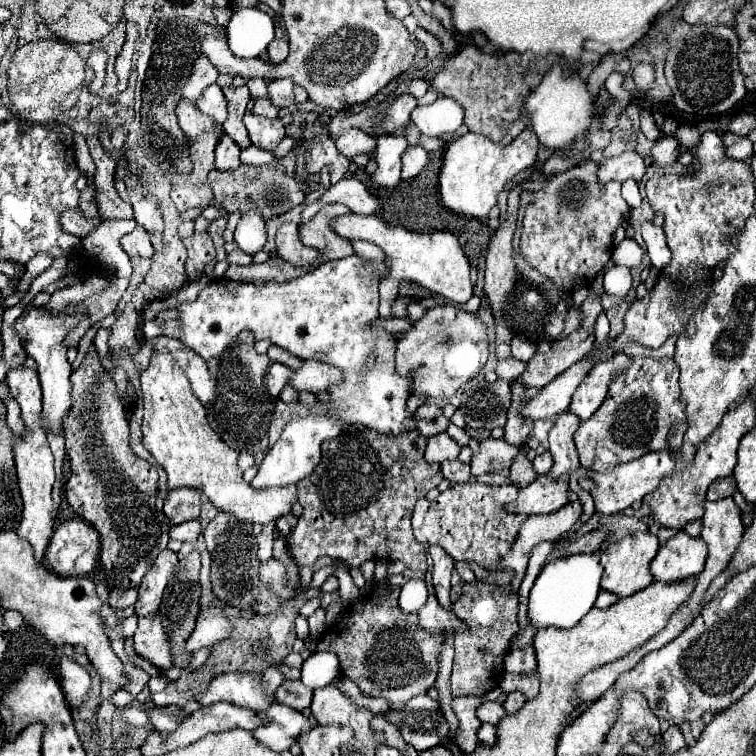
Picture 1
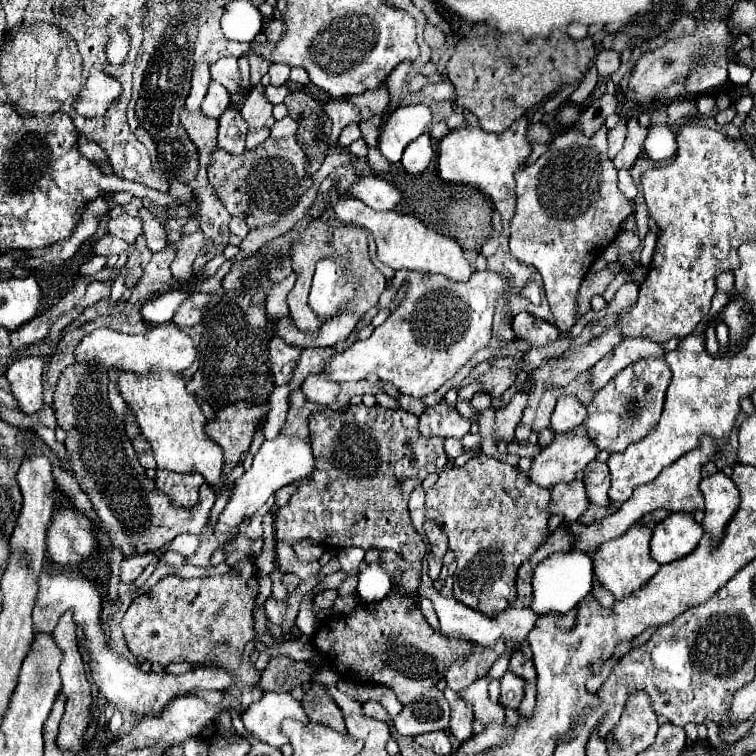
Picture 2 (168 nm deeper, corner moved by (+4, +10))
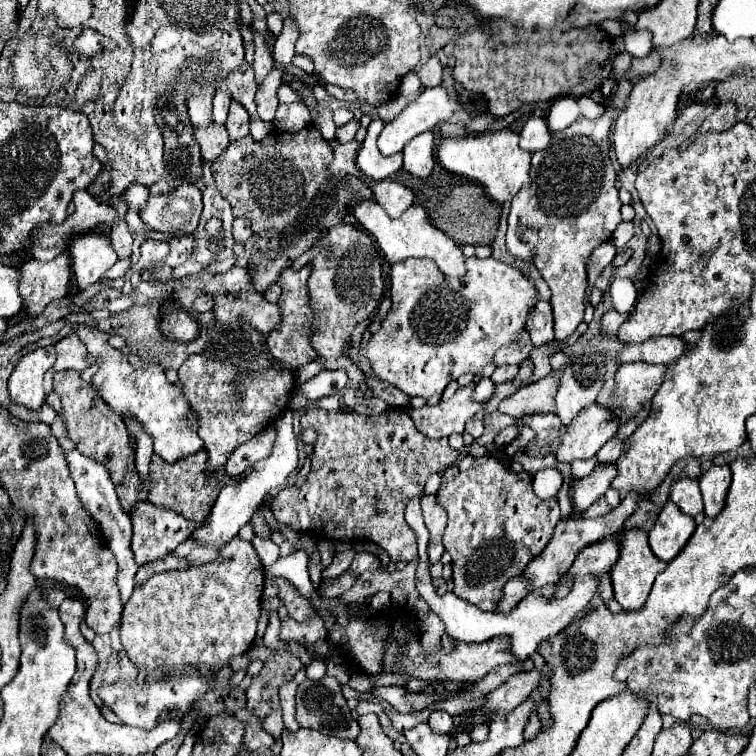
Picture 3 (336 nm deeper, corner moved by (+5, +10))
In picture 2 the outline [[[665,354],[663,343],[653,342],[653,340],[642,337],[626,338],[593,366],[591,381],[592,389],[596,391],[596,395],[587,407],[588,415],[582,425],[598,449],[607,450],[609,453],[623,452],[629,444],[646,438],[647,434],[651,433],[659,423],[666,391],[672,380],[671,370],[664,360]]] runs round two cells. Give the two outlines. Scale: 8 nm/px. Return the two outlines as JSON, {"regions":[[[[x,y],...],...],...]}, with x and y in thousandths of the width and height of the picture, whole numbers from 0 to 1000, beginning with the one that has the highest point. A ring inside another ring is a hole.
{"regions":[[[[828,447],[798,471],[783,487],[783,515],[792,517],[829,484],[852,474],[880,472],[877,454],[864,452],[856,447]]],[[[878,472],[852,474],[817,492],[795,516],[788,517],[786,529],[776,538],[778,549],[770,562],[780,581],[786,583],[786,589],[794,595],[803,595],[806,599],[820,599],[827,597],[832,587],[854,579],[874,554],[881,517],[888,503],[889,493],[885,483],[880,480]]]]}

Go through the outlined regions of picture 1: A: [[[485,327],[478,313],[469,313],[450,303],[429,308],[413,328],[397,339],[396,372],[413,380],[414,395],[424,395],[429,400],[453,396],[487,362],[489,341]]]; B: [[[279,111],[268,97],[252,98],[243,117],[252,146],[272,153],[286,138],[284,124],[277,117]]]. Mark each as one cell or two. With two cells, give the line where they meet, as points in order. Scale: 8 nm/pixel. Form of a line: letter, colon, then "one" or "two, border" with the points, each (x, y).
A: one
B: two, border (248, 110), (258, 115), (276, 117)

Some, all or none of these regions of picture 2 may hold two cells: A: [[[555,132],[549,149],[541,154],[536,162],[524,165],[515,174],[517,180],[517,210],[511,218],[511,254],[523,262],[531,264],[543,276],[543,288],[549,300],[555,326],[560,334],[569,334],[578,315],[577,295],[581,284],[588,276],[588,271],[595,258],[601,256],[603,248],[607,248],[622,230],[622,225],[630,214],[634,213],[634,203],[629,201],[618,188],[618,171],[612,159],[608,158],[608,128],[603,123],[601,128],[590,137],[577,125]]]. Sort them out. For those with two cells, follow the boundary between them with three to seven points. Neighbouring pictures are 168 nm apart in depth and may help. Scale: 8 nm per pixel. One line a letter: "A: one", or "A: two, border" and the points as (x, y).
A: one

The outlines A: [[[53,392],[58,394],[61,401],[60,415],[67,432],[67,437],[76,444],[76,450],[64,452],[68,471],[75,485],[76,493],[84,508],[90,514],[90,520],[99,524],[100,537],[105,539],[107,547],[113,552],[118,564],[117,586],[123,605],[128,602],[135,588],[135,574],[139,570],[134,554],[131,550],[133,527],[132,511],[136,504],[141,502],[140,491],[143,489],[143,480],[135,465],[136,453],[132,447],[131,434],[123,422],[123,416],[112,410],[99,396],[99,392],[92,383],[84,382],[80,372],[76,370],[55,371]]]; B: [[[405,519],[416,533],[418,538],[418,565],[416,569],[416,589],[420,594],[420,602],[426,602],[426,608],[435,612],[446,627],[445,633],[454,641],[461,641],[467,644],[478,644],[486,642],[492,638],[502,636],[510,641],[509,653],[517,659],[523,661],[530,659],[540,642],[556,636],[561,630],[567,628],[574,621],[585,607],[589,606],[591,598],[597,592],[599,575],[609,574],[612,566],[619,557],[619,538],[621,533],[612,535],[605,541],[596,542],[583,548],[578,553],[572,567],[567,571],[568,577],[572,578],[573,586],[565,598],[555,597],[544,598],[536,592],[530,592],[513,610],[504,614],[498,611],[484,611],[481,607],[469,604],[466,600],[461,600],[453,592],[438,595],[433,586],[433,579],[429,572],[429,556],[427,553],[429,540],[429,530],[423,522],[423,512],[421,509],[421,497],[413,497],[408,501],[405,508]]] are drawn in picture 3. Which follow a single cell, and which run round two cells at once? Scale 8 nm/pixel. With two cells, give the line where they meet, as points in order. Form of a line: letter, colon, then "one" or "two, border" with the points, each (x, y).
A: two, border (77, 448), (83, 455), (99, 461), (107, 469), (119, 504), (130, 515)
B: one

